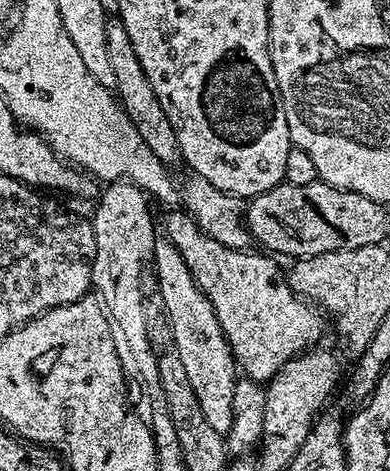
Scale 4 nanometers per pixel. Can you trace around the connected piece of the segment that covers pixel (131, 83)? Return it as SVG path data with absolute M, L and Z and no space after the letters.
M118 20L108 21L105 28L105 44L109 47L109 61L117 84L113 88L117 101L127 113L127 119L137 128L141 140L168 168L180 161L177 132L173 124L169 124L169 116L165 116L165 108L161 108L161 100L157 100L157 92L153 92L153 84L145 76L145 68L141 68L141 60L137 60L137 52L133 52L133 40L129 40L129 32L125 32L125 24Z

